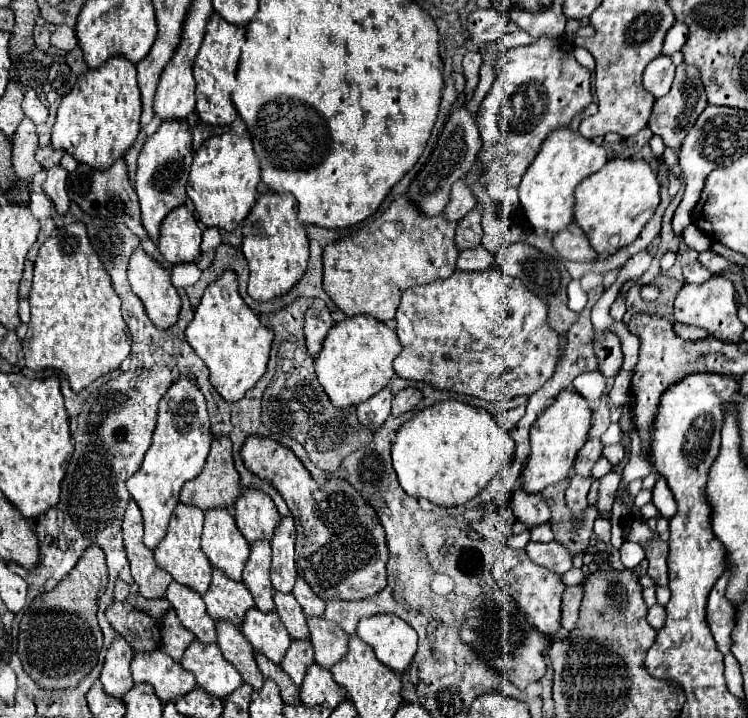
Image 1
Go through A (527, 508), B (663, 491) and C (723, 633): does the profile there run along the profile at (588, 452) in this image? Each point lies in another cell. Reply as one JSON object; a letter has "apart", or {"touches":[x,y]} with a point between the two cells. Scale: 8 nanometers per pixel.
{"A":"apart","B":"apart","C":"apart"}

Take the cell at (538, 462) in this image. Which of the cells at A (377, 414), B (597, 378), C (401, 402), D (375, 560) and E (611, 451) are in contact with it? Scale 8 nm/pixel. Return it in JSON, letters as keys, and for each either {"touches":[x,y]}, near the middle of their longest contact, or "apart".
{"A":"apart","B":{"touches":[582,396]},"C":"apart","D":"apart","E":"apart"}

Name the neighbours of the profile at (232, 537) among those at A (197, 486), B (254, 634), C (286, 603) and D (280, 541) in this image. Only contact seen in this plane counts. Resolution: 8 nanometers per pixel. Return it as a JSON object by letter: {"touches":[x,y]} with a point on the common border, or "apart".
{"A":{"touches":[218,507]},"B":"apart","C":"apart","D":"apart"}

